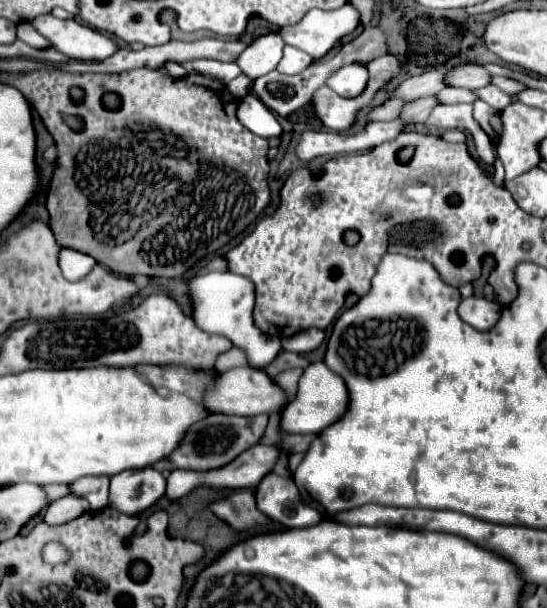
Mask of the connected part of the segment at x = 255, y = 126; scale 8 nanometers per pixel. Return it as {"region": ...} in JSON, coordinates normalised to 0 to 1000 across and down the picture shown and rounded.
{"region":[[[448,156],[448,163],[437,166],[433,196],[444,209],[452,209],[459,219],[473,225],[510,225],[514,222],[514,206],[499,192],[499,186],[484,179],[484,173],[463,156]]]}

